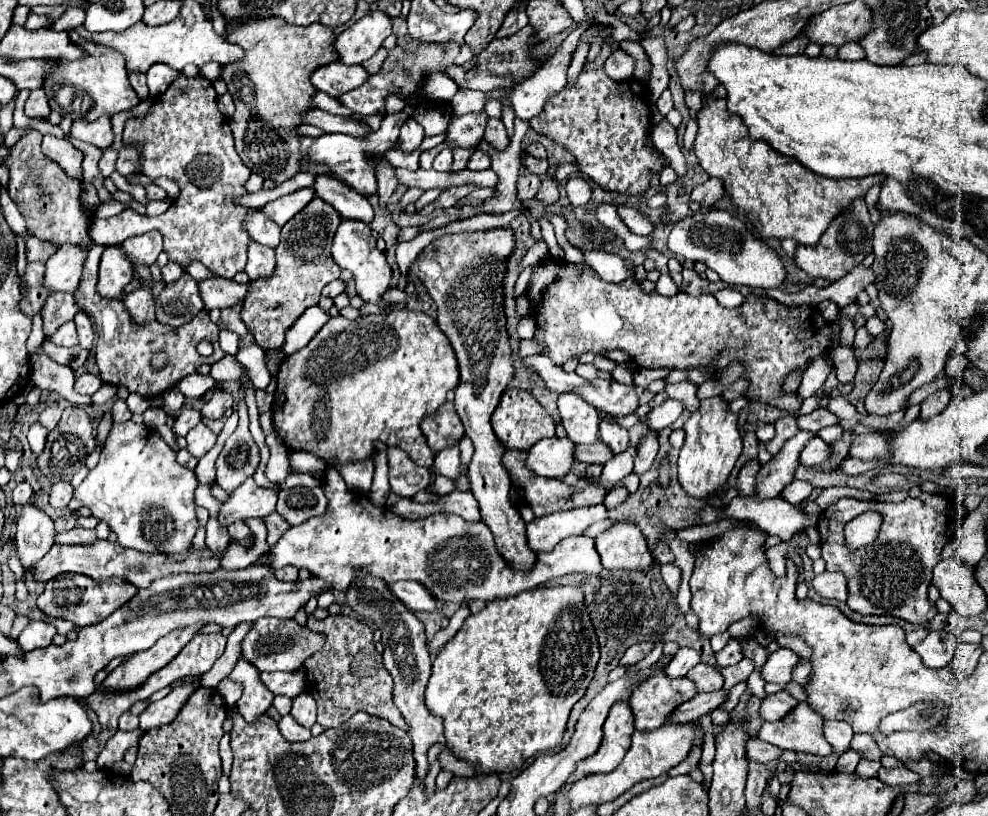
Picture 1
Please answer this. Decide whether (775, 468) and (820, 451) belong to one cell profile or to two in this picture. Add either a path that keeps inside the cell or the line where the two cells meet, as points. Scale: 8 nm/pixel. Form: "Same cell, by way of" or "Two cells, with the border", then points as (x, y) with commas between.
Two cells, with the border (799, 465), (798, 457), (801, 455), (802, 449), (806, 446), (806, 443), (808, 443), (808, 441), (812, 439), (813, 436)

